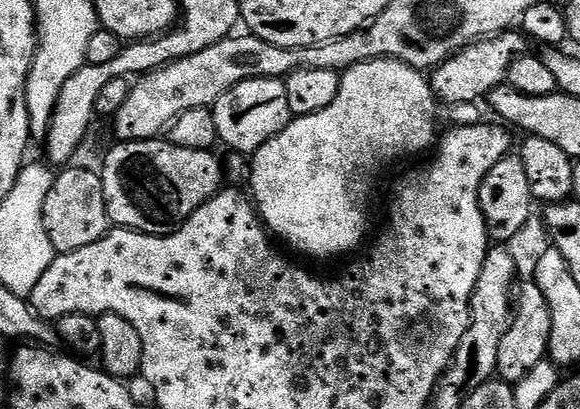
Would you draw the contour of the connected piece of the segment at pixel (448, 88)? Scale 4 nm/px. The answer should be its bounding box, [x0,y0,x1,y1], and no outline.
[429,29,529,108]

